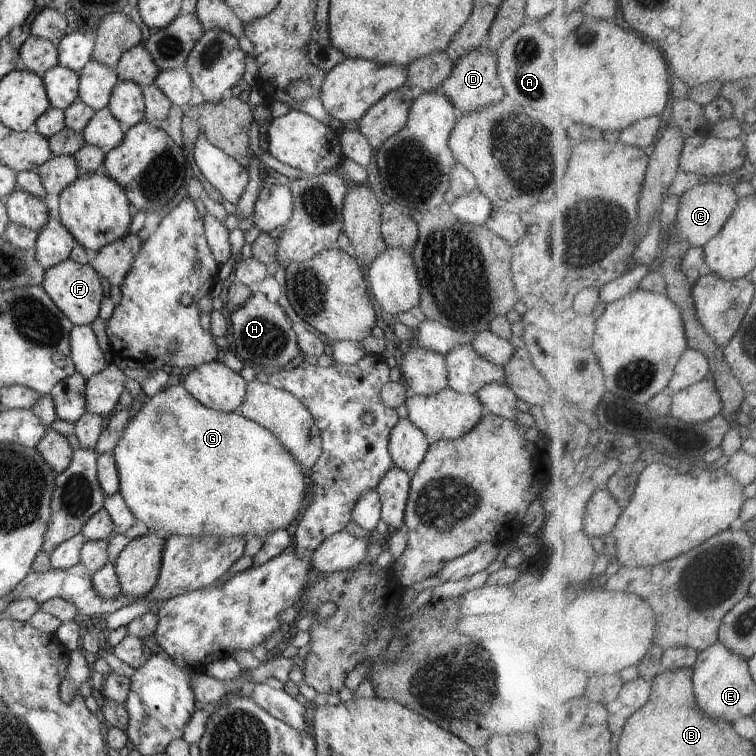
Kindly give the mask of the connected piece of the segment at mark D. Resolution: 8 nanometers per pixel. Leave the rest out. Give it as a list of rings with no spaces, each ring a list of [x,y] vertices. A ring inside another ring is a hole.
[[[485,46],[466,52],[453,63],[452,74],[442,82],[440,91],[446,94],[450,98],[450,102],[463,114],[488,108],[492,104],[498,104],[507,99],[497,73],[497,54],[492,54]]]

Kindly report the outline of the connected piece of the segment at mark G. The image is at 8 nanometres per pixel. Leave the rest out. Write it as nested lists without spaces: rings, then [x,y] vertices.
[[[183,384],[168,385],[162,392],[155,394],[152,398],[147,397],[142,409],[134,418],[129,419],[116,447],[113,450],[109,450],[109,452],[112,454],[116,466],[118,466],[119,493],[121,497],[136,520],[142,521],[150,532],[154,533],[157,530],[164,529],[168,535],[184,535],[196,538],[202,538],[203,536],[241,536],[245,538],[261,538],[264,541],[268,534],[272,534],[276,530],[288,529],[292,522],[296,521],[297,516],[300,514],[300,509],[305,508],[309,496],[309,482],[306,482],[306,476],[302,472],[303,466],[294,460],[294,456],[282,446],[282,442],[270,430],[266,430],[266,427],[260,426],[260,424],[245,416],[206,408],[184,388]]]

